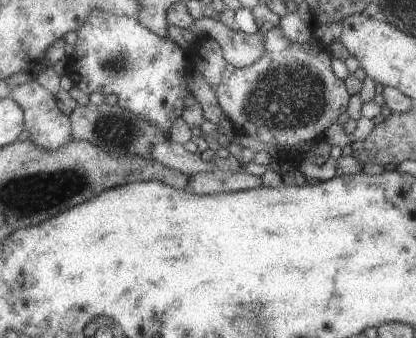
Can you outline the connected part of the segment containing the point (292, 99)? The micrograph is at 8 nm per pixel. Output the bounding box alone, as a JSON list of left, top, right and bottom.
[190,27,352,152]

